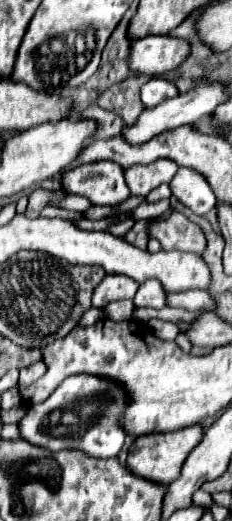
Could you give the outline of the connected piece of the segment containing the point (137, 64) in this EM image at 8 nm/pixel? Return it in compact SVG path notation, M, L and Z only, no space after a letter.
M150 35L132 41L126 63L134 73L158 77L180 67L188 59L188 53L190 47L182 39L174 39L170 35Z

